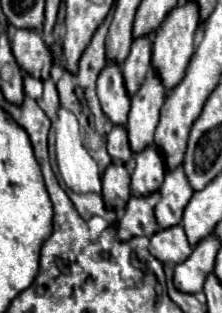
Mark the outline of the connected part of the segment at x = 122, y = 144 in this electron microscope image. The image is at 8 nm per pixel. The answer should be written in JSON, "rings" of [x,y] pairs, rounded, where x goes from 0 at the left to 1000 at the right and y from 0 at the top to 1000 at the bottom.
{"rings":[[[505,403],[495,428],[486,428],[486,492],[505,498],[514,518],[577,518],[595,498],[586,479],[586,454],[577,454],[577,428],[559,403]]]}

